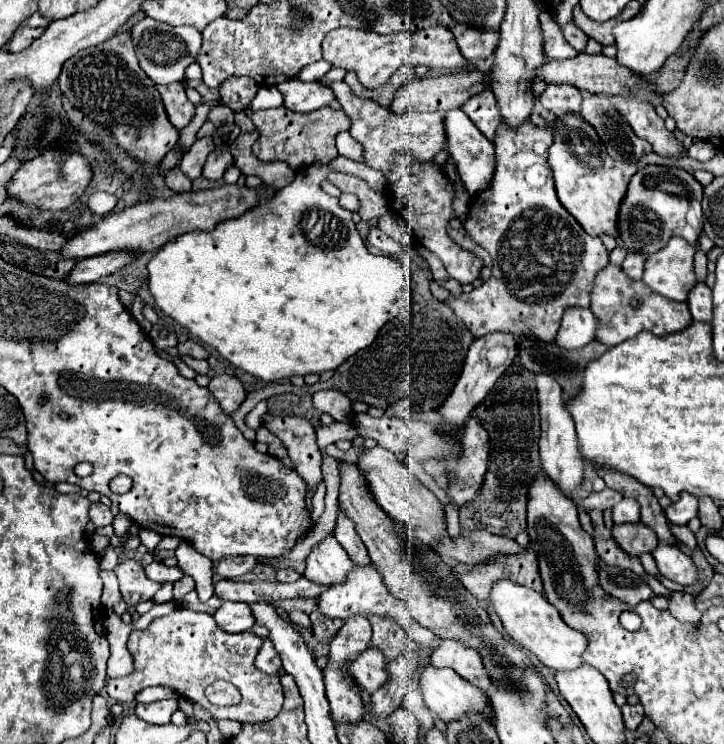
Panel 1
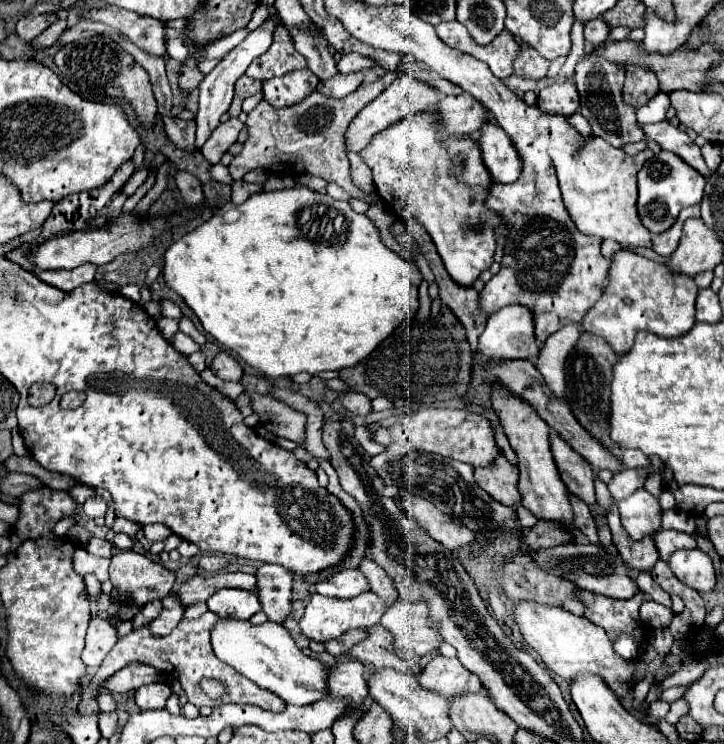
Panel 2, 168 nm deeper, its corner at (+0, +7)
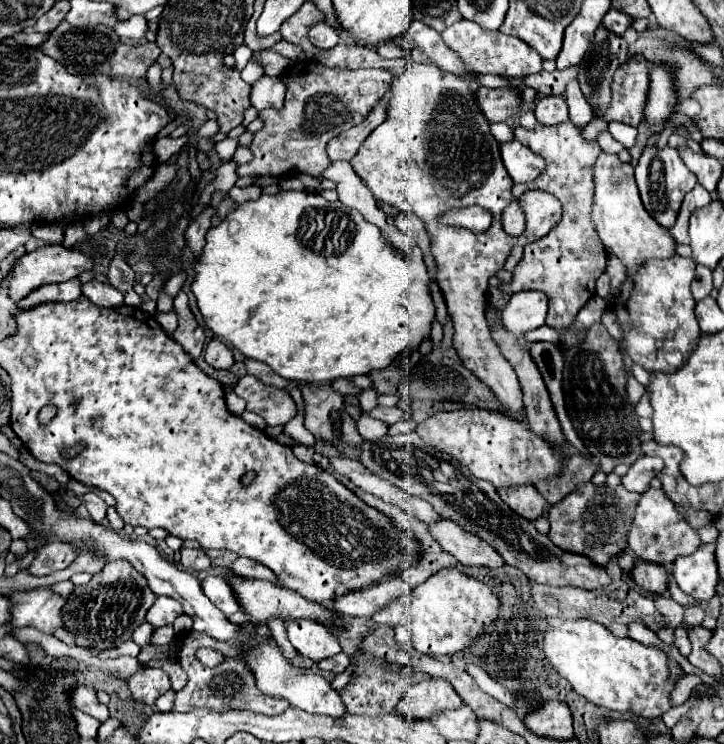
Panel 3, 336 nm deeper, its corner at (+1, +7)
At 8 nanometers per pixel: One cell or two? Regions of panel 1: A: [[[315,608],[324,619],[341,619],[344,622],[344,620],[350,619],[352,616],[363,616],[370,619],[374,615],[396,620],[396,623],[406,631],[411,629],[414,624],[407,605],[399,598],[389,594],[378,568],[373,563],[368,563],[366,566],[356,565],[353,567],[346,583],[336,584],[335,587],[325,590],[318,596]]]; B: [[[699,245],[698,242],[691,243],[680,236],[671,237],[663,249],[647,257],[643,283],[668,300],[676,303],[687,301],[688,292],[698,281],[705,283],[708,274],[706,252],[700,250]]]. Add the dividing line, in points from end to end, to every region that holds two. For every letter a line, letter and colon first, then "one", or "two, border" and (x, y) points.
A: one
B: two, border (699, 249), (693, 256), (694, 274), (698, 280)

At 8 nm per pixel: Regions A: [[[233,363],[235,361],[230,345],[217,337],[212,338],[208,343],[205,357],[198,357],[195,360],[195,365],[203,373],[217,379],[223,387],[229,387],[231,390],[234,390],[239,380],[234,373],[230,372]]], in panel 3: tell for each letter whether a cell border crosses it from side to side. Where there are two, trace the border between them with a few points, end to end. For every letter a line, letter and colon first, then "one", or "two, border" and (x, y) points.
A: two, border (205, 357), (205, 360), (214, 367), (229, 370)

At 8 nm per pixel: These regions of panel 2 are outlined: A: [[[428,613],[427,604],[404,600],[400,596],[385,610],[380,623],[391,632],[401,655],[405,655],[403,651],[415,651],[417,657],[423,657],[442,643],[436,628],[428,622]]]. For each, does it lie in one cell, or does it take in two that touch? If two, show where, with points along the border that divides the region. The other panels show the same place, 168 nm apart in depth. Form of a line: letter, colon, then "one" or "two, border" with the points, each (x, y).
A: one

